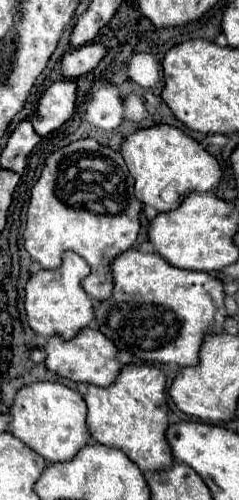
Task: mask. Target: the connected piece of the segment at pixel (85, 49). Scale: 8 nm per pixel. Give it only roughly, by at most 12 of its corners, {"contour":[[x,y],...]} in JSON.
{"contour":[[85,44],[61,58],[63,78],[93,70],[105,56],[103,44]]}

